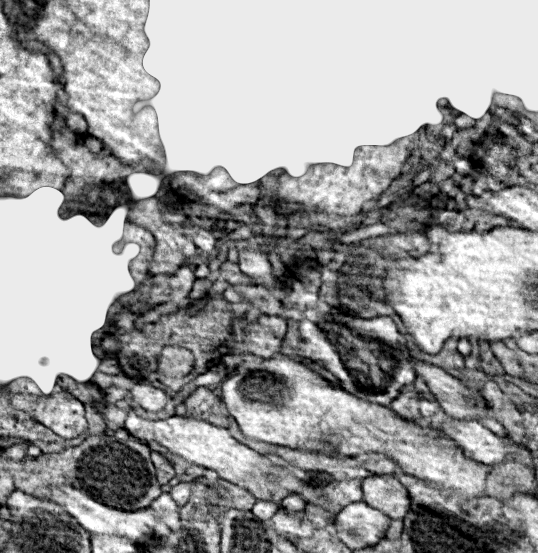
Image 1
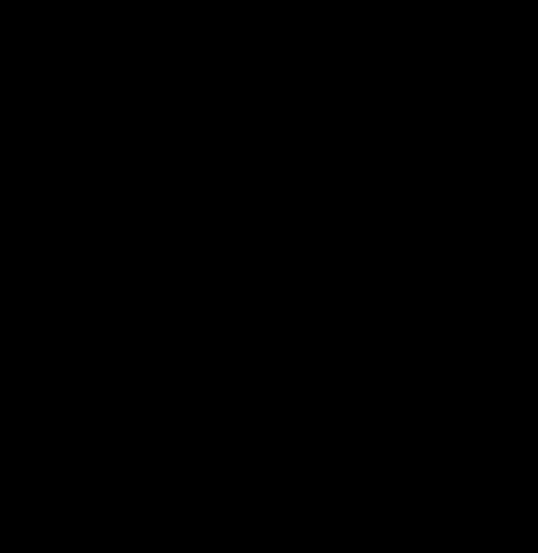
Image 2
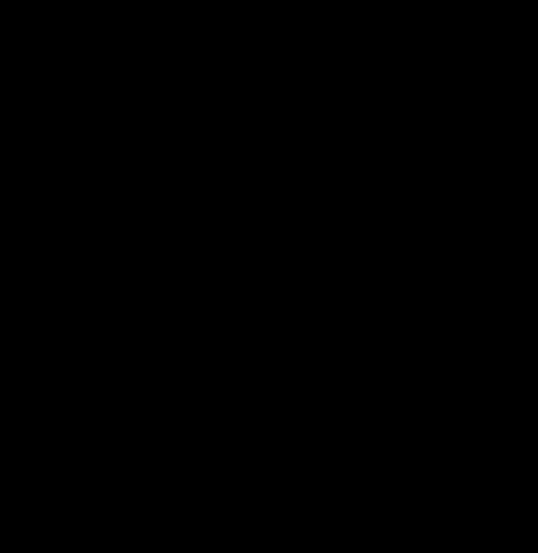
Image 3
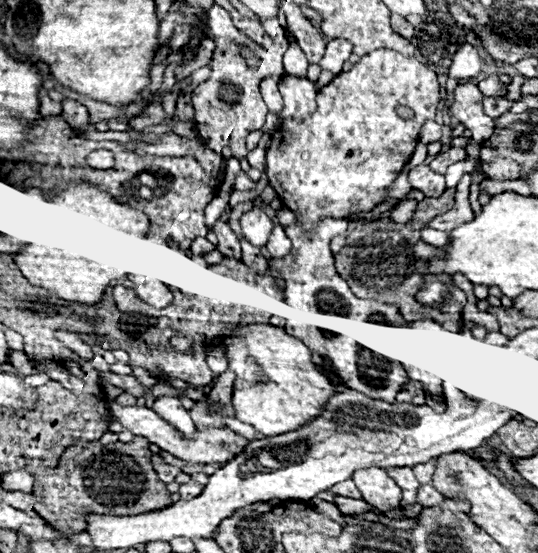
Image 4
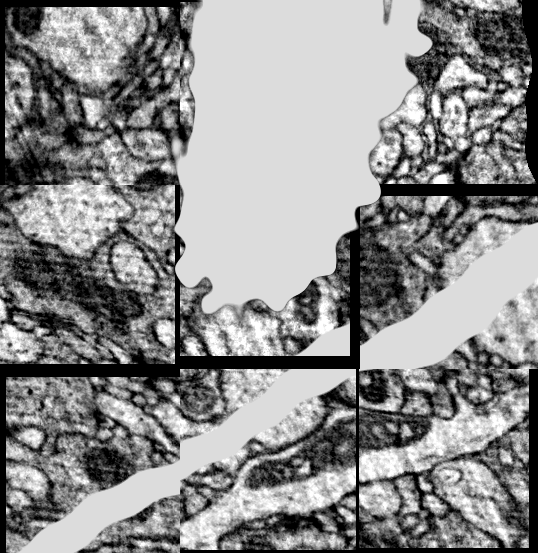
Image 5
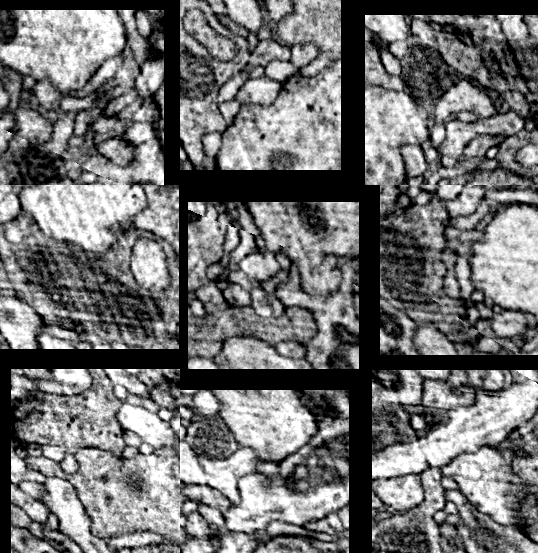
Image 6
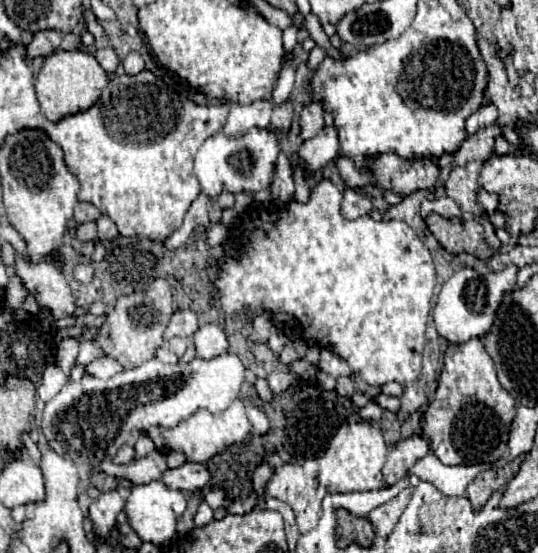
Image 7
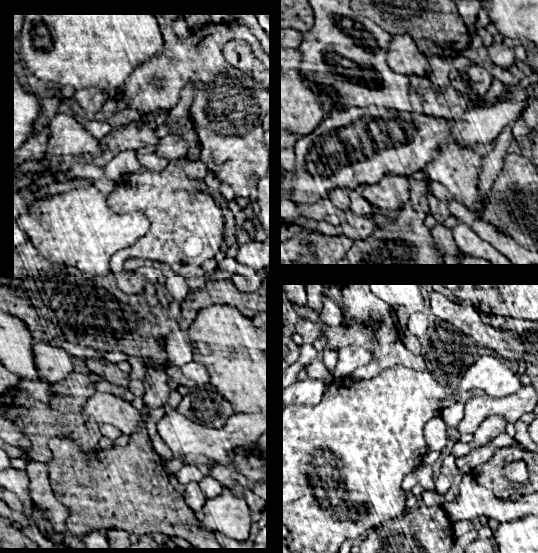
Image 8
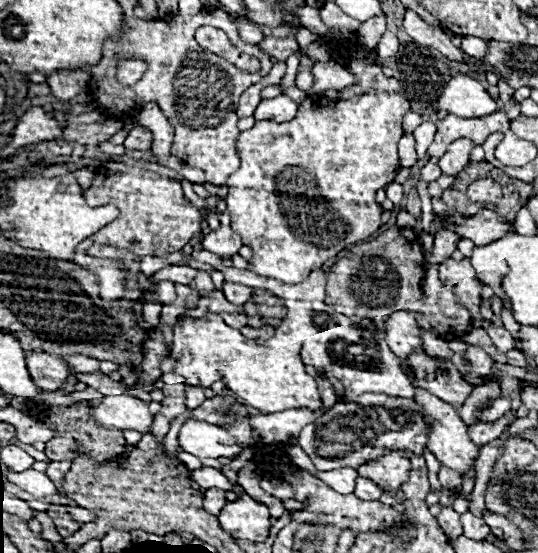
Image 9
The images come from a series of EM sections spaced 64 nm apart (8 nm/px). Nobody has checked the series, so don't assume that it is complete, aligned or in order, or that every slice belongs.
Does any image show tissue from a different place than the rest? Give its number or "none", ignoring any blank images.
7

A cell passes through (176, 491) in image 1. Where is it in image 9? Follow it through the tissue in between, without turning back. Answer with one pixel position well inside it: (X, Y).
(215, 499)

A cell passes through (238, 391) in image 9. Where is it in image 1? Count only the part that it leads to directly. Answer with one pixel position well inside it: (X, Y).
(279, 402)

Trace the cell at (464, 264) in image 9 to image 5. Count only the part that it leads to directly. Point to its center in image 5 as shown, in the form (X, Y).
(432, 245)

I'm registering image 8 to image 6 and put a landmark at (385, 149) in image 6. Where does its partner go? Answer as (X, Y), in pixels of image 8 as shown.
(404, 425)

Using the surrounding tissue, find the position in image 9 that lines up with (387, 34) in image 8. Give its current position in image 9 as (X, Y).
(391, 319)

